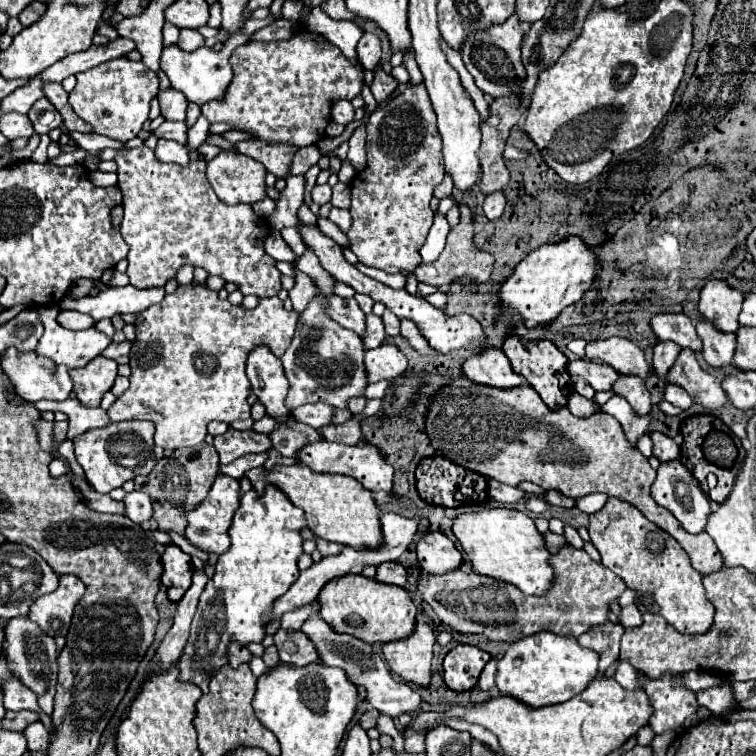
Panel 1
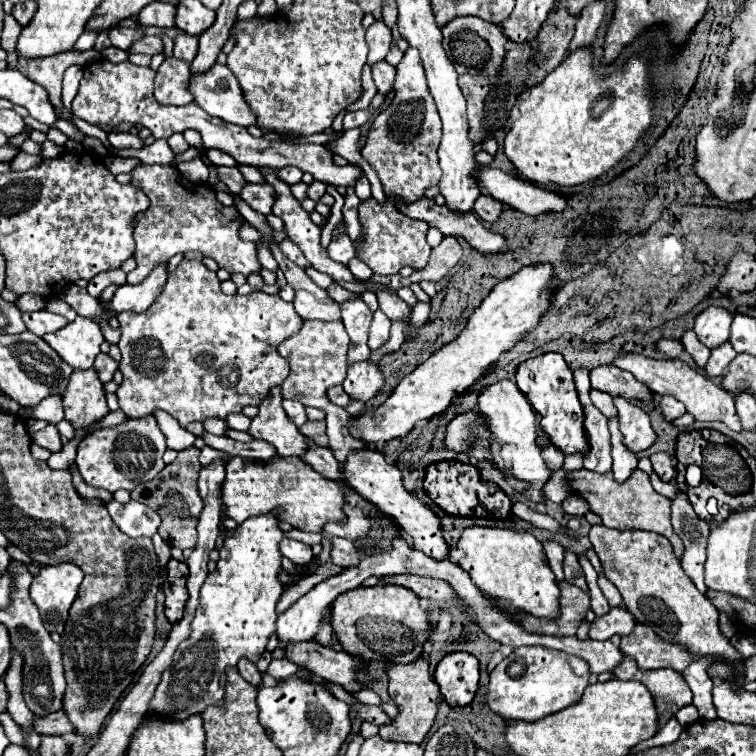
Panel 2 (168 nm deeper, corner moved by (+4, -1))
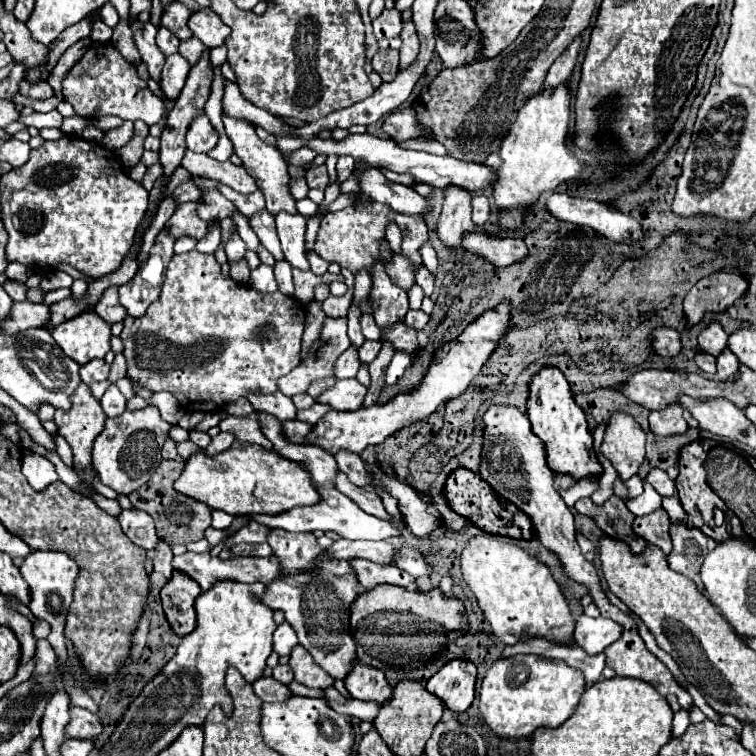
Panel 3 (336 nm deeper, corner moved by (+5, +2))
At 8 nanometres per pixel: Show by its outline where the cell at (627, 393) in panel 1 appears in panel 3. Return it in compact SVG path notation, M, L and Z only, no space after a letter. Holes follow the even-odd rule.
M613 413L605 431L601 453L611 461L619 479L627 481L637 475L639 465L645 459L645 433L639 423L627 413Z

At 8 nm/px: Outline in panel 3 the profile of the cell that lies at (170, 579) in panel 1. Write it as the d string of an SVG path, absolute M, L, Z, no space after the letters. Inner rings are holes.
M173 571L171 581L161 589L161 601L167 621L175 635L189 635L195 627L195 599L201 595L201 587L185 573Z

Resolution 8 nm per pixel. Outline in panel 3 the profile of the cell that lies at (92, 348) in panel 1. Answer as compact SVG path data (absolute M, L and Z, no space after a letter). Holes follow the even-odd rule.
M93 311L57 325L51 329L51 335L63 353L79 365L85 365L95 357L105 357L111 349L111 325Z

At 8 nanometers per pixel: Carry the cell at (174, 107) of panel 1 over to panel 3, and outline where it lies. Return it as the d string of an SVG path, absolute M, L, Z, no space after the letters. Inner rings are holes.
M173 53L165 59L165 67L161 73L161 89L167 95L167 99L177 99L177 93L181 93L187 75L189 75L189 61L181 57L179 53Z

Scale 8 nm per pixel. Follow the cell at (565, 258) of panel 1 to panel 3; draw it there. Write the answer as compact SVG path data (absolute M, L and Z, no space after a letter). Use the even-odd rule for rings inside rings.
M509 303L497 305L497 309L487 311L477 321L473 321L455 341L443 345L419 387L413 389L413 393L399 393L395 399L391 399L385 405L373 405L373 407L361 407L355 411L327 411L309 431L305 437L305 445L317 445L331 455L345 449L351 453L363 453L369 445L383 443L389 435L399 431L401 427L409 425L411 421L419 421L429 417L439 405L445 401L461 395L467 385L475 379L475 375L481 371L489 355L495 351L499 341L505 337L509 325Z

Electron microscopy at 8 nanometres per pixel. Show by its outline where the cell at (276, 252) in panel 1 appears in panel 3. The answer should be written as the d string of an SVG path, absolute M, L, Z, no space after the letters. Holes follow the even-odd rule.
M201 113L201 117L195 117L187 129L187 147L191 151L211 151L219 141L219 133L213 129L211 121L207 119L205 113Z

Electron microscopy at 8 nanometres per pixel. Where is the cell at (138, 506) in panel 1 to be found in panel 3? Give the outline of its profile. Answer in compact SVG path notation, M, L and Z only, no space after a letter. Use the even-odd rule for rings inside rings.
M123 511L119 515L119 525L123 529L123 533L141 549L145 551L151 551L155 549L155 545L159 543L159 537L155 533L155 525L153 525L153 519L143 513L143 511Z

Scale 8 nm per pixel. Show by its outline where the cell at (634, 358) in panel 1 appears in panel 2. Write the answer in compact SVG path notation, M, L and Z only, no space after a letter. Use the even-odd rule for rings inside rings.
M618 352L612 364L622 368L622 370L632 372L634 378L638 378L638 382L646 384L652 392L676 396L680 402L684 402L686 410L696 420L720 420L728 428L732 428L736 432L742 430L740 420L736 416L736 408L734 408L734 396L730 396L730 392L726 392L724 388L716 386L708 376L700 376L686 362L682 362L679 359L656 360L654 358L646 358L642 354L636 354L636 352Z

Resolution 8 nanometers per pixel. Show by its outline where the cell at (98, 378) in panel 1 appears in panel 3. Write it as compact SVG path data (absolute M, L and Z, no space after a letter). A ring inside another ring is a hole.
M81 383L79 385L79 389L73 393L73 397L71 397L71 409L69 411L57 411L55 413L55 423L57 423L57 433L61 435L61 437L65 437L65 441L71 445L71 451L73 451L73 469L75 469L75 473L79 475L79 481L81 481L81 485L85 487L85 489L89 489L89 491L97 491L95 487L93 487L93 477L95 477L95 469L93 469L93 465L91 465L91 451L93 451L93 441L95 441L95 437L103 431L103 425L105 425L105 413L103 413L103 409L101 409L101 405L99 405L99 401L89 393L89 387L85 385L85 383Z

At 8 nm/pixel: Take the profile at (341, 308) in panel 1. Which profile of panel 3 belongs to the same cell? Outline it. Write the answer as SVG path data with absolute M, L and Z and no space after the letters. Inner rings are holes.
M263 209L263 211L255 213L255 215L251 215L249 223L251 223L253 231L257 233L261 245L263 245L265 249L269 249L277 261L285 259L285 257L283 257L283 251L281 251L281 245L279 245L279 237L277 237L277 229L275 229L275 219L273 219L273 215L271 215L267 209Z

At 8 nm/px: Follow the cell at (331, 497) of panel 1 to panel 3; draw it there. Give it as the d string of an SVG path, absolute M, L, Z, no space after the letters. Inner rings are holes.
M235 441L227 451L215 457L207 457L203 449L193 453L185 461L185 469L173 483L173 489L229 515L277 515L293 507L315 505L319 501L319 495L311 485L311 475L299 463L281 457L273 449L267 451L255 443L241 441Z

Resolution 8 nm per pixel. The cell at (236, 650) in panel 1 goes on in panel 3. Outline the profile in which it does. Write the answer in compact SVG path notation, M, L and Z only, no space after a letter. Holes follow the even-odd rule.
M261 677L253 683L255 695L261 697L261 701L265 703L273 703L273 701L285 701L289 697L293 697L291 689L279 681L275 681L273 677Z

